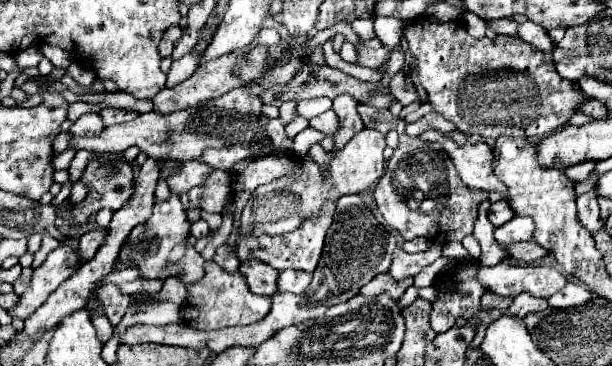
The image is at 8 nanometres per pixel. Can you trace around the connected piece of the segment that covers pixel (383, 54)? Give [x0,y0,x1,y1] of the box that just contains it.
[355,38,389,68]

